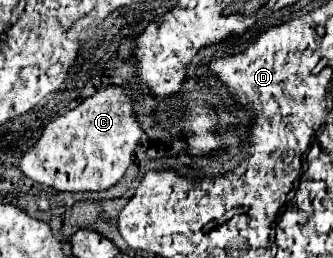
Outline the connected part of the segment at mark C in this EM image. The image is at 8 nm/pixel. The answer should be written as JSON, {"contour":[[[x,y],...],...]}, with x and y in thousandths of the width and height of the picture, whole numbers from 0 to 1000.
{"contour":[[[408,283],[372,329],[324,329],[288,353],[276,376],[252,384],[228,422],[168,453],[138,484],[114,554],[60,624],[66,671],[102,694],[108,709],[156,725],[168,740],[312,740],[336,725],[342,709],[360,702],[360,686],[384,655],[396,624],[396,585],[408,578],[426,531],[420,461],[414,438],[402,430],[402,407],[426,407],[426,399],[432,384],[426,384],[426,345]]]}

